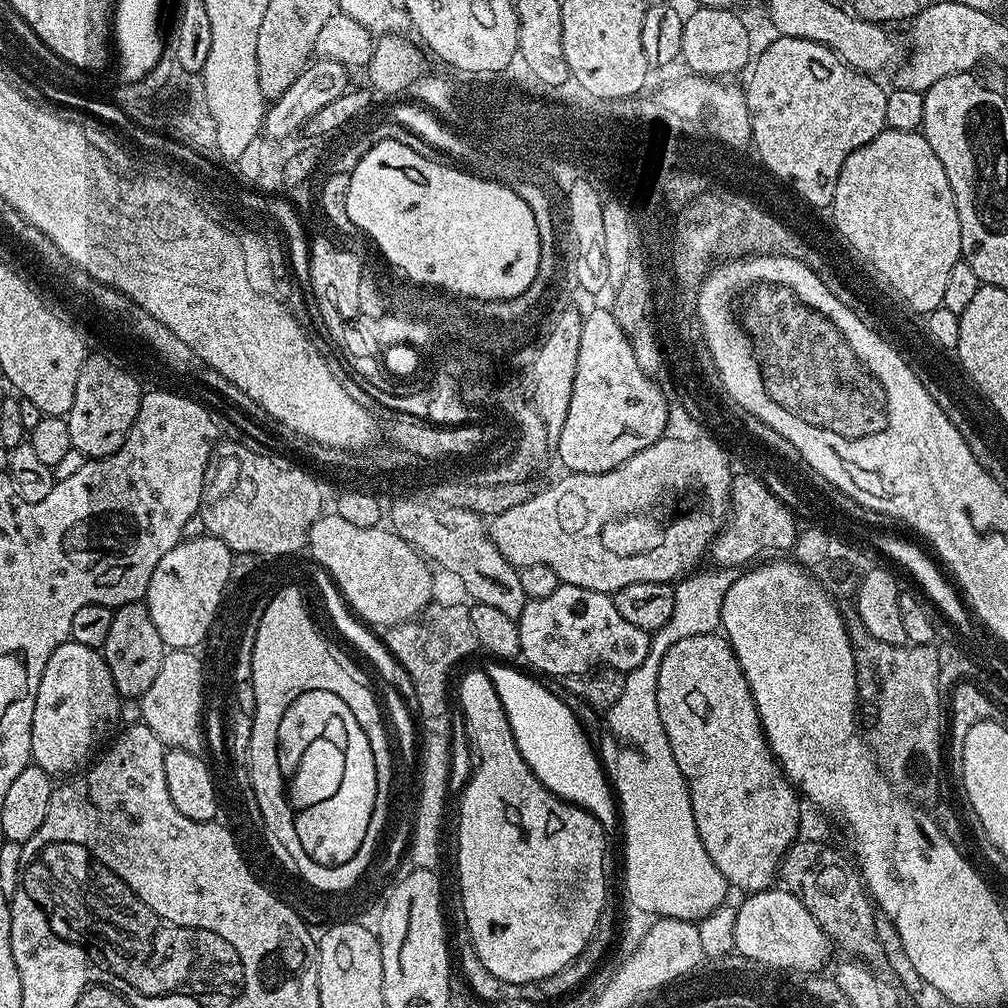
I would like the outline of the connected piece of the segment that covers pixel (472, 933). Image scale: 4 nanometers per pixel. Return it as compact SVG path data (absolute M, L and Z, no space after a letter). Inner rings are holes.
M487 671L468 672L460 680L460 712L464 715L464 728L476 747L476 769L464 788L464 797L460 800L460 841L456 844L456 868L460 871L460 904L464 907L463 927L468 933L482 966L494 974L494 978L502 978L515 984L532 984L535 980L550 978L550 974L558 974L590 942L594 934L594 926L598 926L598 918L605 912L604 899L608 896L608 880L604 877L604 851L608 848L606 829L600 825L598 818L584 808L571 804L555 796L547 786L537 778L534 770L522 758L518 750L518 742L514 738L514 730L510 730L510 718L506 718L506 710L502 706L502 698L498 698L498 690L494 690L494 682L490 682Z

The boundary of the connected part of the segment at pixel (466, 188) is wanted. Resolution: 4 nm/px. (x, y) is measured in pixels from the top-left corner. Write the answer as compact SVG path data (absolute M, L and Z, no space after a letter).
M386 140L378 142L362 157L352 170L349 192L346 194L350 221L361 224L363 228L368 228L368 232L372 232L372 236L376 236L374 244L384 244L384 249L380 251L381 255L392 256L392 260L396 260L396 264L400 264L411 276L416 276L416 280L436 280L436 284L448 284L448 288L456 288L456 292L472 292L473 298L482 300L506 301L521 295L534 282L539 268L540 236L530 206L504 183L492 178L483 180L482 177L471 176L468 172L459 172L458 169L451 168L448 164L439 164L438 161L431 160L430 157L423 156L418 151L410 145Z

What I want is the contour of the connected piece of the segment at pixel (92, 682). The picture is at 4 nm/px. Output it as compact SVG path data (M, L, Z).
M68 639L65 644L58 646L58 650L54 650L54 654L50 654L46 670L42 674L42 682L38 682L32 719L31 763L37 764L42 771L53 778L79 773L97 755L96 747L113 735L112 727L120 720L121 703L122 697L114 686L114 678L110 678L110 670L103 655L95 648L82 646Z

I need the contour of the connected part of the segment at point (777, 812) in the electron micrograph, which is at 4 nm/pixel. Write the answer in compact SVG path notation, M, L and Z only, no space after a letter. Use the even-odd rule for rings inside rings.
M723 635L682 638L666 650L658 670L658 718L662 718L662 730L666 730L670 750L674 750L674 762L688 782L694 826L698 826L702 846L706 846L714 866L722 870L733 889L741 888L741 893L773 887L781 860L798 836L801 801L768 748L746 674L742 674L742 666L738 666L738 658Z

